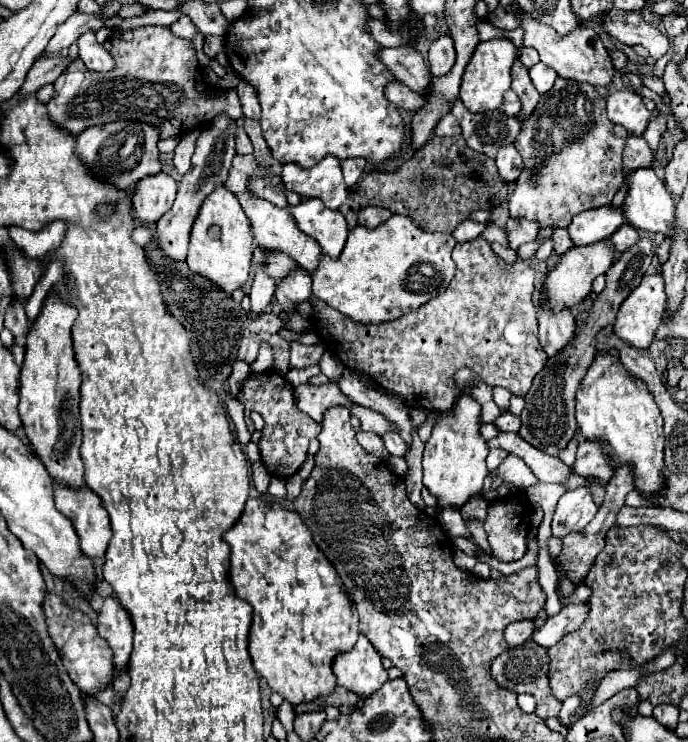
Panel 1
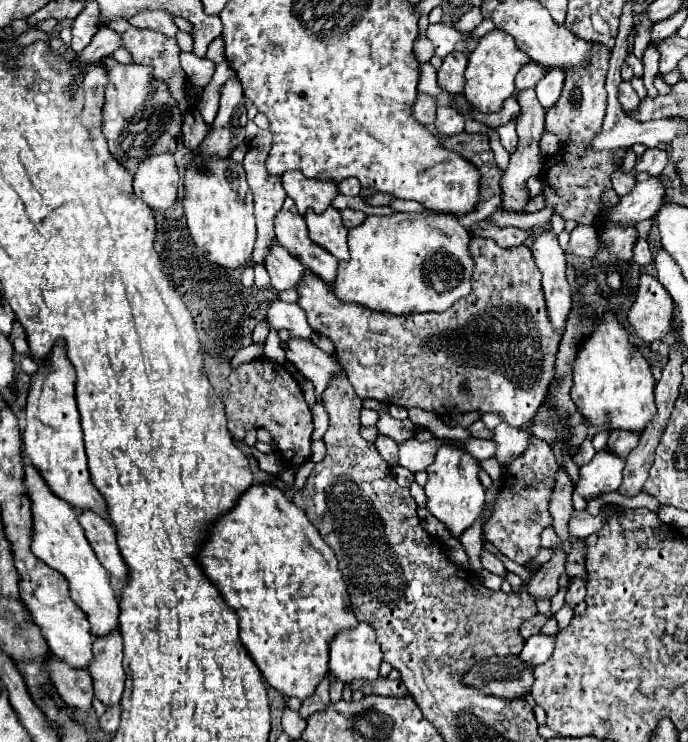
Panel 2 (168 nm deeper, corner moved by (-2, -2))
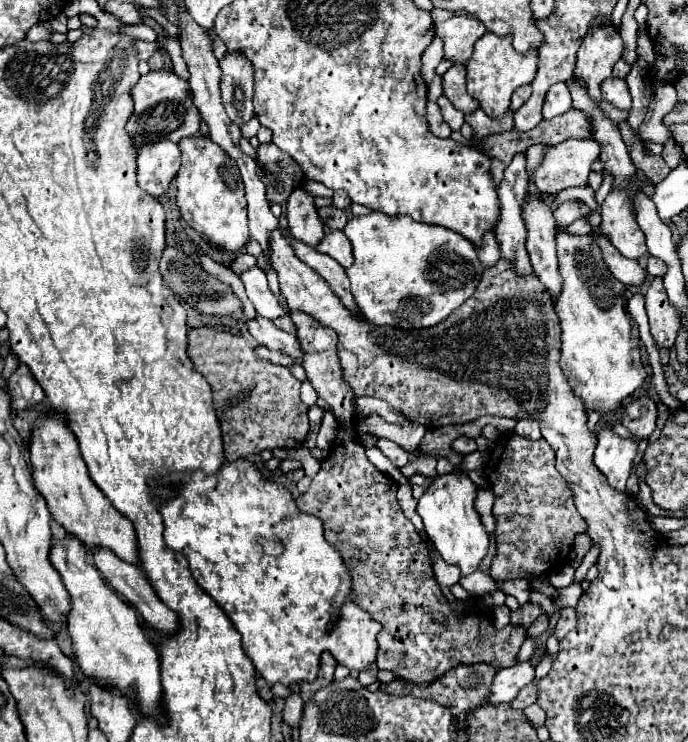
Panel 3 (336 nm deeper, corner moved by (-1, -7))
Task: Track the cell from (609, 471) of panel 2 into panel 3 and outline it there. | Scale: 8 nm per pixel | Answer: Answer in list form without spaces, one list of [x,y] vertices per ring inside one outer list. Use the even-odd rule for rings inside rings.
[[[603,423],[599,433],[597,433],[597,449],[595,449],[595,467],[609,479],[611,487],[615,487],[617,491],[626,492],[627,477],[629,477],[629,471],[631,471],[631,463],[633,463],[633,457],[637,455],[637,443],[633,439],[623,439],[619,435],[613,433],[613,427],[611,423]]]

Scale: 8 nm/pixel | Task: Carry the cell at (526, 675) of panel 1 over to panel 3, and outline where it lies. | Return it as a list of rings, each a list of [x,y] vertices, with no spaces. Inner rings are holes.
[[[475,663],[475,665],[459,665],[453,667],[451,671],[447,671],[441,679],[435,679],[433,683],[423,683],[423,685],[415,685],[409,683],[405,679],[393,679],[391,683],[381,685],[383,691],[391,693],[391,695],[419,695],[423,699],[435,699],[437,703],[443,703],[453,715],[461,715],[467,709],[475,709],[487,703],[487,695],[489,695],[489,687],[491,681],[495,677],[497,669],[493,665],[485,665],[485,663]]]

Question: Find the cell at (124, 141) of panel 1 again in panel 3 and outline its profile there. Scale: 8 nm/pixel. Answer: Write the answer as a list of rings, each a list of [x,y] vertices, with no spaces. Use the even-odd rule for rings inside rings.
[[[171,69],[149,71],[133,87],[133,99],[135,99],[135,113],[127,123],[127,131],[131,133],[137,149],[153,141],[163,141],[167,137],[173,143],[179,143],[179,139],[199,133],[201,117],[197,113],[197,107],[193,105],[189,81],[181,79],[175,71]],[[159,103],[167,103],[167,105],[159,105]]]

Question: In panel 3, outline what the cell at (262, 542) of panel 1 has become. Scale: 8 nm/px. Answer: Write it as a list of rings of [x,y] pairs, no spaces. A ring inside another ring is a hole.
[[[243,457],[237,461],[225,461],[223,467],[211,475],[191,471],[151,481],[151,495],[157,495],[165,485],[173,491],[171,499],[159,503],[165,523],[165,543],[187,557],[195,581],[215,599],[217,605],[221,605],[229,621],[237,627],[243,651],[269,685],[277,681],[283,685],[313,681],[319,673],[319,657],[325,647],[333,653],[337,663],[347,669],[361,671],[375,661],[381,623],[351,599],[351,571],[341,553],[325,541],[321,519],[299,511],[293,495],[283,485],[267,481],[261,471]]]

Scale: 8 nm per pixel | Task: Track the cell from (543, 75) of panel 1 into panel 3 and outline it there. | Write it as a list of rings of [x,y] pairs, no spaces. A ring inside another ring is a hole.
[[[557,83],[547,91],[547,99],[543,105],[543,119],[553,119],[557,115],[563,115],[571,107],[571,95],[567,91],[565,83]]]

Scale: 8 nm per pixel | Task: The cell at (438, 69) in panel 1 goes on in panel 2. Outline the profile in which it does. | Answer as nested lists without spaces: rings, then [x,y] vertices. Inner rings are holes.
[[[450,52],[442,66],[438,68],[438,82],[448,92],[462,92],[464,88],[464,70],[466,70],[466,56],[462,52]]]

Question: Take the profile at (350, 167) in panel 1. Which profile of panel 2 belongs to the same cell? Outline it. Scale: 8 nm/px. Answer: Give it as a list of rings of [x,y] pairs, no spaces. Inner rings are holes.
[[[344,178],[344,180],[338,184],[338,190],[340,190],[340,194],[344,194],[344,196],[358,196],[360,190],[362,190],[362,186],[360,186],[360,182],[358,182],[356,178]]]

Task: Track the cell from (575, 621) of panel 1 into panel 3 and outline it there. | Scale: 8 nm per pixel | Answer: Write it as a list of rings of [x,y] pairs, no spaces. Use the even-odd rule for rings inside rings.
[[[529,661],[517,663],[505,669],[499,669],[493,685],[491,685],[491,695],[489,695],[489,705],[501,705],[501,703],[511,703],[517,693],[533,681],[535,669]]]

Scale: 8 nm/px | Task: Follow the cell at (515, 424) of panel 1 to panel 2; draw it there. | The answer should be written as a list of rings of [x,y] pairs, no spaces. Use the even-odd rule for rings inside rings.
[[[482,420],[474,422],[474,426],[470,426],[468,430],[470,430],[470,434],[472,434],[474,438],[484,438],[484,440],[494,438],[494,430],[488,430],[488,428],[484,426],[484,422],[482,422]]]

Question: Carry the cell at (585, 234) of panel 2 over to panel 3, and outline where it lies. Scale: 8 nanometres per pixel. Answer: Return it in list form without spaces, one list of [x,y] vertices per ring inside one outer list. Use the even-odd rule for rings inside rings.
[[[595,235],[595,241],[599,243],[601,251],[603,251],[603,261],[607,261],[607,267],[611,269],[611,275],[625,283],[625,285],[643,285],[647,279],[647,271],[639,265],[639,261],[635,259],[627,259],[623,257],[607,237],[599,237]]]

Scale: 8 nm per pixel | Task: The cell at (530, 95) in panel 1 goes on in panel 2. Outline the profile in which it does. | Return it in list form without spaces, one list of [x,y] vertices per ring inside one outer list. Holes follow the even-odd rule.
[[[526,88],[526,90],[520,90],[516,92],[516,100],[520,104],[520,114],[516,118],[516,130],[518,130],[518,146],[516,146],[516,152],[510,156],[510,164],[504,172],[504,178],[502,178],[502,190],[504,190],[504,196],[502,196],[502,204],[506,210],[510,212],[522,212],[526,202],[528,202],[528,190],[526,190],[526,180],[530,176],[538,176],[540,174],[540,166],[542,166],[542,156],[540,156],[540,138],[544,134],[544,106],[540,106],[538,98],[536,98],[536,92],[532,88]]]

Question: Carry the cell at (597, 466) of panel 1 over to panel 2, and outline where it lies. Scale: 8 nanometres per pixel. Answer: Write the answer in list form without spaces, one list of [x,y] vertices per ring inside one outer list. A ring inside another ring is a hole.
[[[612,430],[610,436],[608,436],[608,442],[604,446],[606,452],[612,452],[614,456],[626,460],[626,456],[634,450],[634,446],[638,444],[638,438],[636,434],[628,434],[628,432],[622,432],[622,430]]]

